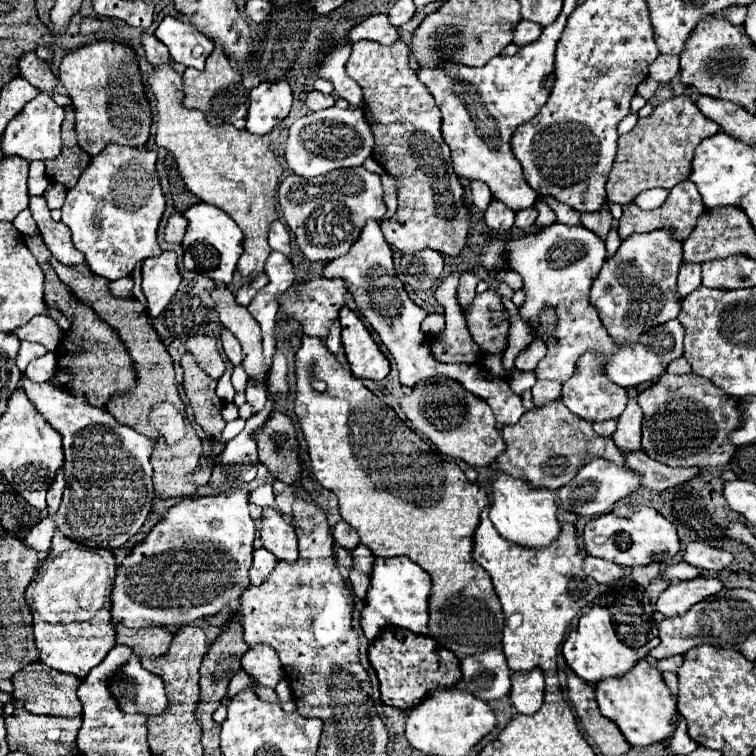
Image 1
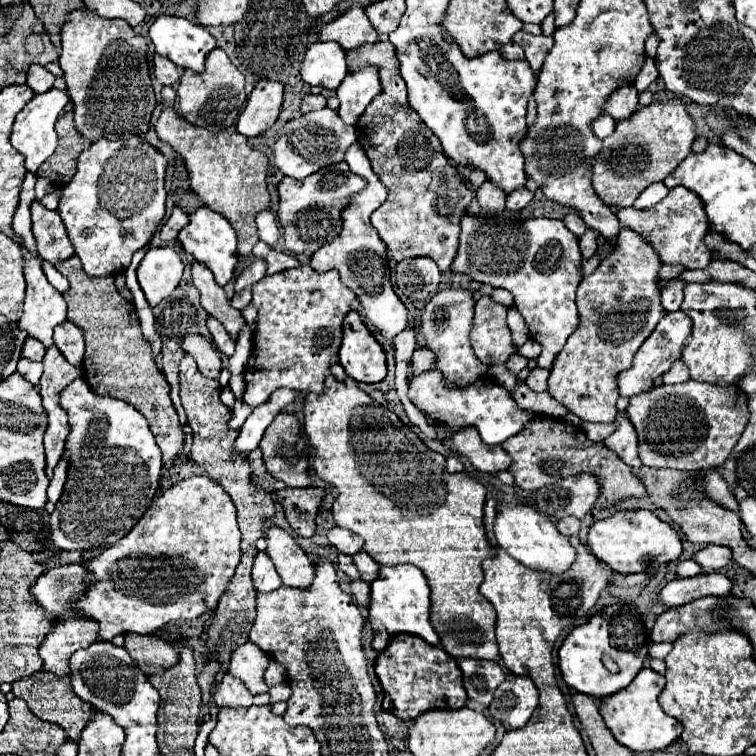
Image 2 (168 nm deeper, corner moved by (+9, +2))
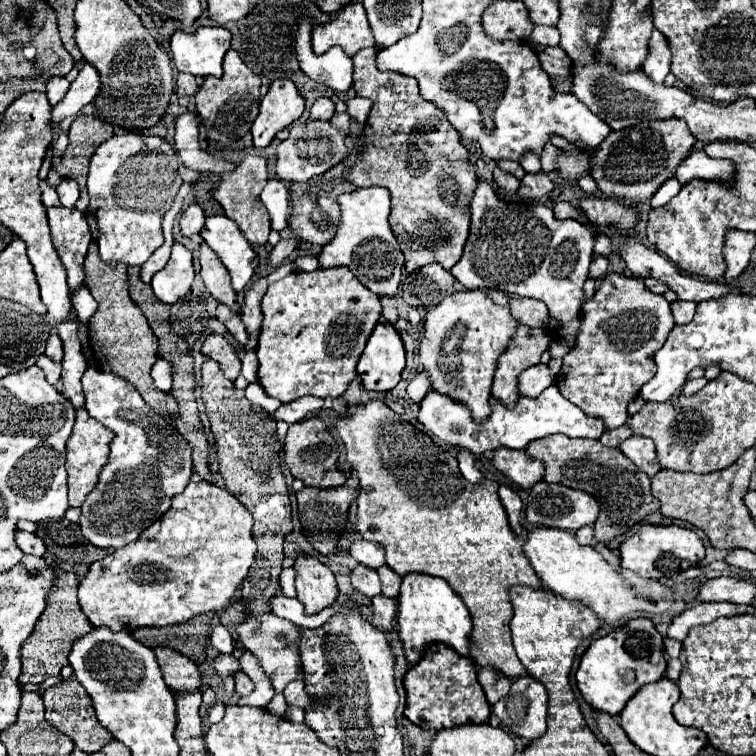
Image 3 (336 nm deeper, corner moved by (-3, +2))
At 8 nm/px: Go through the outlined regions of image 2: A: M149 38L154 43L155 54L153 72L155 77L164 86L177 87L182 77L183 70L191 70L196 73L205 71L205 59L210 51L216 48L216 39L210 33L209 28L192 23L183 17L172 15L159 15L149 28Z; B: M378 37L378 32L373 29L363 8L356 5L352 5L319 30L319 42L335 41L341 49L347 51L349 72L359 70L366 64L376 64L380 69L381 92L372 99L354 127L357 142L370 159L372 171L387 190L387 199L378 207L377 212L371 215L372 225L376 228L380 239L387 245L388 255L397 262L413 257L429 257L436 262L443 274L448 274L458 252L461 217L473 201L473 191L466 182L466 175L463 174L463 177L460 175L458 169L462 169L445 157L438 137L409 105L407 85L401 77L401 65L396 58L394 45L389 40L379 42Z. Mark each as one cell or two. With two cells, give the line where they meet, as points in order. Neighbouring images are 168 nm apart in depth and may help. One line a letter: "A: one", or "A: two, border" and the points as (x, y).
A: two, border (155, 54), (159, 53), (169, 58), (182, 70)
B: two, border (378, 42), (361, 44), (357, 48), (347, 51)

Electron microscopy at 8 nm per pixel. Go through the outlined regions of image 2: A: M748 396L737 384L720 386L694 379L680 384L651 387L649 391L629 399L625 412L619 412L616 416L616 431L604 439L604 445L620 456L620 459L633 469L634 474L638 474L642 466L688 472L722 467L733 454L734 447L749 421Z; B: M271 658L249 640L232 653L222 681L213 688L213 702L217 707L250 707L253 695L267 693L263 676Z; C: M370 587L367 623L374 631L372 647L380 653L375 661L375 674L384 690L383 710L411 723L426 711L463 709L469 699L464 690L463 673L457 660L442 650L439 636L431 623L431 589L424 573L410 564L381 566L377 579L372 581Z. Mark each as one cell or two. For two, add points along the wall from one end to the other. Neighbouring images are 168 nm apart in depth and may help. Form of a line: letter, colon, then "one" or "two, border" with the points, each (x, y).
A: two, border (625, 412), (628, 421), (635, 431), (638, 442), (638, 456), (643, 465)
B: two, border (226, 672), (235, 676), (252, 695)
C: two, border (440, 646), (427, 642), (420, 636), (400, 633), (379, 652)

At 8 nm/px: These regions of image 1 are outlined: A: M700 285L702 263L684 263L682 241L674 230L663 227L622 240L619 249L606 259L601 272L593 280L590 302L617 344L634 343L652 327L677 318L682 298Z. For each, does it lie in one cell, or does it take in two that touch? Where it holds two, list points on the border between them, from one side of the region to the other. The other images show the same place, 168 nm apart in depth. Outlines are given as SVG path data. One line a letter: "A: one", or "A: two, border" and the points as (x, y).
A: two, border (684, 263), (678, 269), (676, 280), (677, 293), (681, 298)

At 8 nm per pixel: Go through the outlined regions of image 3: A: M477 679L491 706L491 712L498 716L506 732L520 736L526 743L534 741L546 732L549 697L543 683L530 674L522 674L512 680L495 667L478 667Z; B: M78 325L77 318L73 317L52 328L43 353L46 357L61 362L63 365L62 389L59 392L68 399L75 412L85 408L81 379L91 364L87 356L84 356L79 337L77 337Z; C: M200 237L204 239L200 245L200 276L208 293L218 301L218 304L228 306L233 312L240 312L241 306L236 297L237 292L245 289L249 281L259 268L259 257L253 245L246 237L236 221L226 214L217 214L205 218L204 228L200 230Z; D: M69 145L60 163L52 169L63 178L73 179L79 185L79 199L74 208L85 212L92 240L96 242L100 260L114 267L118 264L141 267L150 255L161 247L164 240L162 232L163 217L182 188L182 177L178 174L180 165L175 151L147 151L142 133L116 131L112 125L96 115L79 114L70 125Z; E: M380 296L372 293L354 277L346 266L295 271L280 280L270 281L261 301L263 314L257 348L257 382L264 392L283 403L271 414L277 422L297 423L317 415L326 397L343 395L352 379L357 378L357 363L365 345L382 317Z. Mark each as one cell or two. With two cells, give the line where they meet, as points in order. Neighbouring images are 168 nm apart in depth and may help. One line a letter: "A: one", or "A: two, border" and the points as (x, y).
A: two, border (513, 680), (509, 691), (491, 706)
B: two, border (55, 328), (62, 346), (61, 361)
C: two, border (203, 243), (223, 264), (229, 275), (231, 287), (236, 292)
D: two, border (116, 133), (107, 138), (89, 157), (86, 174), (88, 204), (85, 212)
E: two, border (323, 399), (319, 396), (304, 395), (283, 403)

